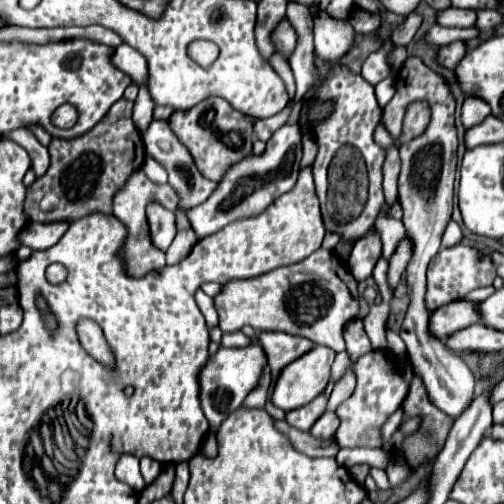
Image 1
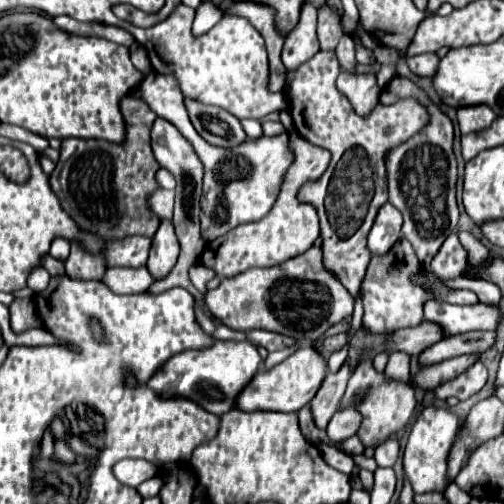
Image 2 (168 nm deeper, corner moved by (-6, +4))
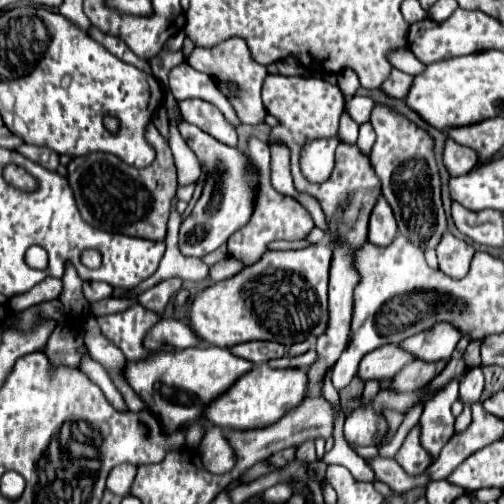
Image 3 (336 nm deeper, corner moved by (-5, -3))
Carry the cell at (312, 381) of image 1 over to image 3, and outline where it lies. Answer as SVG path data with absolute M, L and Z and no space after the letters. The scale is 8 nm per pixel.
M258 364L250 370L250 374L244 374L226 394L222 394L210 408L206 408L206 418L212 424L218 424L220 428L234 428L234 430L252 430L252 428L262 428L278 422L286 412L294 410L304 398L308 390L308 374L300 368L284 368L284 370L274 370L268 364Z

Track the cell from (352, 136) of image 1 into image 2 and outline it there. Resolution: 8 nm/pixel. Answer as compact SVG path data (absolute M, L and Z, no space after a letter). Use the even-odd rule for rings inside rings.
M319 51L299 69L287 71L285 97L299 135L303 135L311 145L331 151L331 163L325 173L319 179L301 185L297 197L317 209L323 239L323 263L331 269L331 273L335 273L335 277L355 299L371 261L371 253L367 253L367 233L375 221L379 207L387 203L387 175L383 161L385 151L413 137L427 123L429 115L419 103L415 103L415 99L411 99L399 101L391 107L379 103L369 117L359 117L347 97L343 97L343 93L339 93L335 87L339 71L341 67L335 53ZM297 109L301 109L301 123L297 123ZM353 155L359 157L355 159L357 163L345 167L349 171L341 171L339 167L337 173L337 165L341 165L345 157L349 159Z

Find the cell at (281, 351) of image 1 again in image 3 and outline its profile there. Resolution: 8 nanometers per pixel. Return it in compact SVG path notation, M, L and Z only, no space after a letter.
M252 340L252 342L242 342L230 348L232 354L246 358L254 364L258 362L268 362L272 358L282 358L284 356L284 346L278 342L262 342L262 340Z

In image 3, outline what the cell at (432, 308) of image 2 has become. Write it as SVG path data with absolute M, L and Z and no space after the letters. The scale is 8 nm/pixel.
M450 322L434 324L430 330L424 330L416 336L410 336L402 342L402 346L412 352L418 360L434 362L434 360L450 360L454 346L460 340L460 330Z

